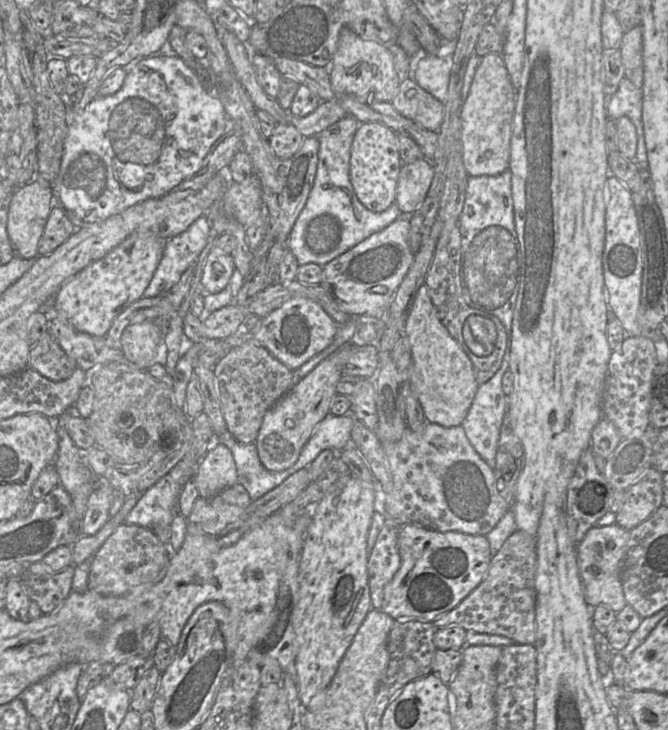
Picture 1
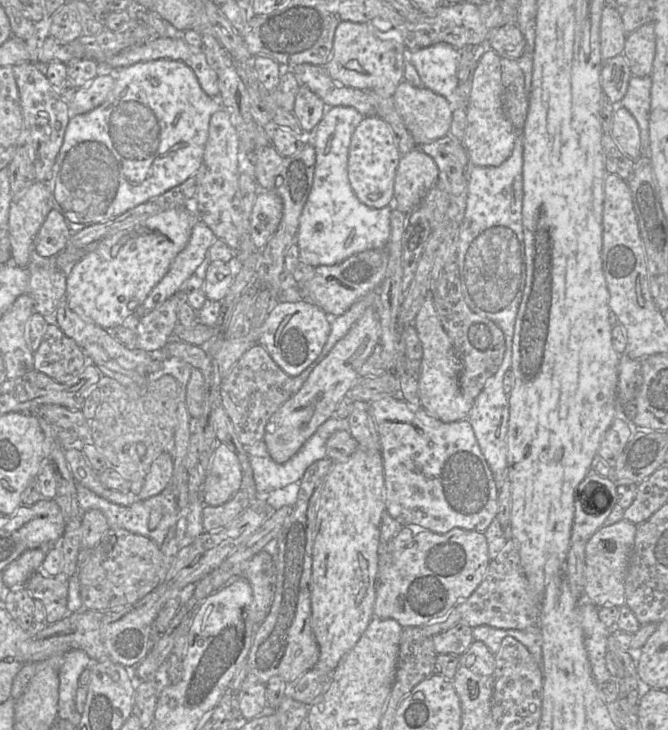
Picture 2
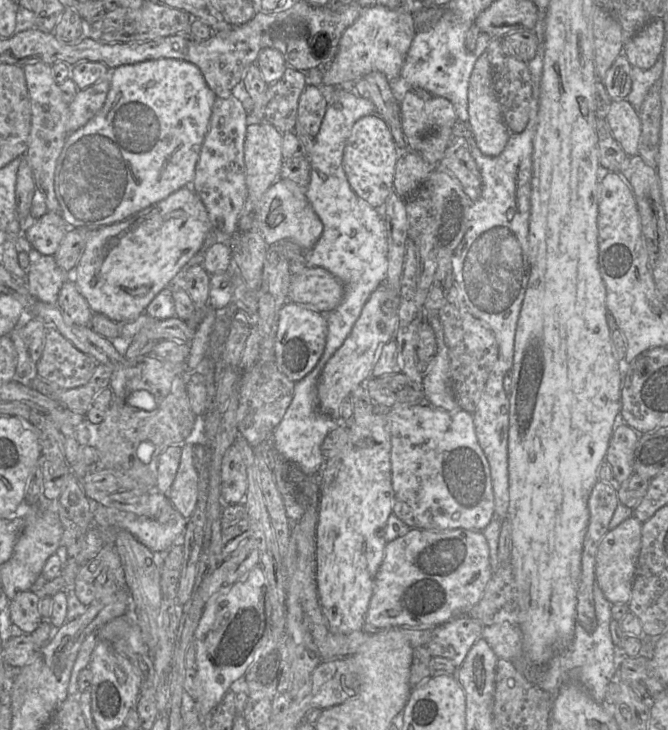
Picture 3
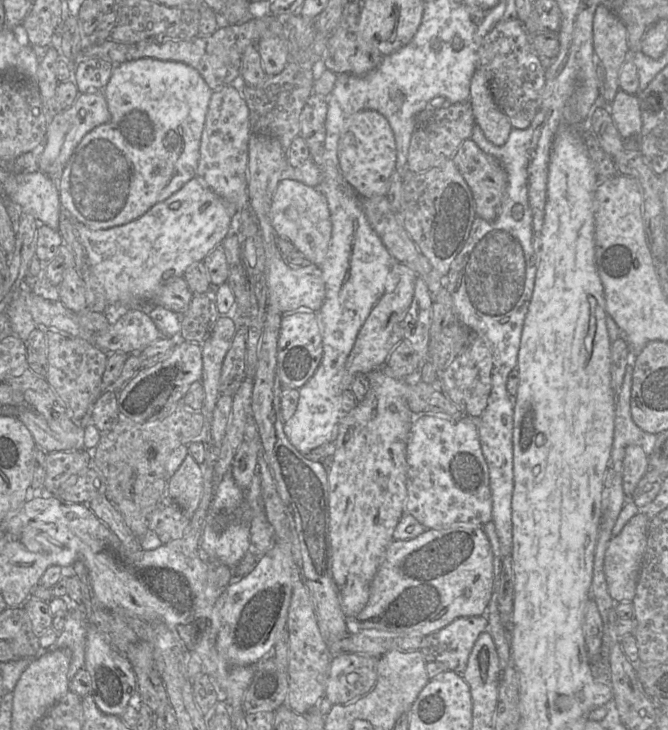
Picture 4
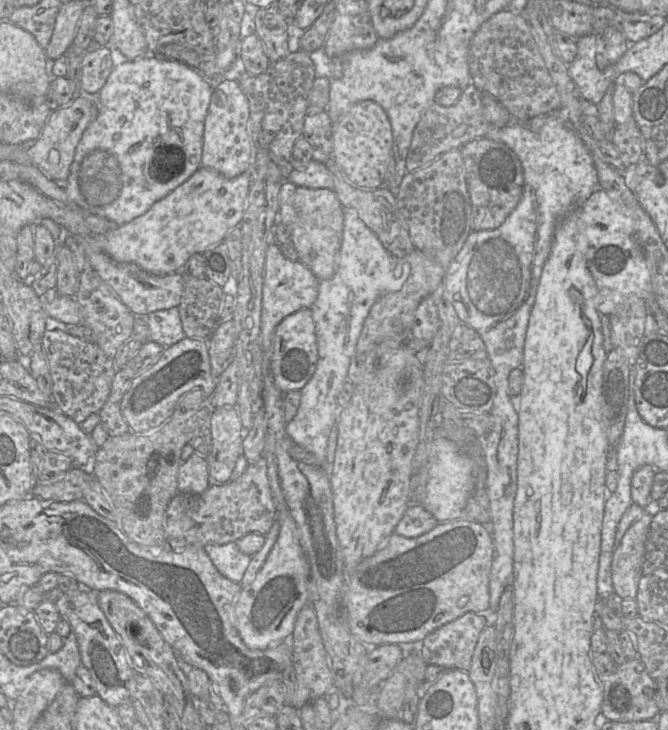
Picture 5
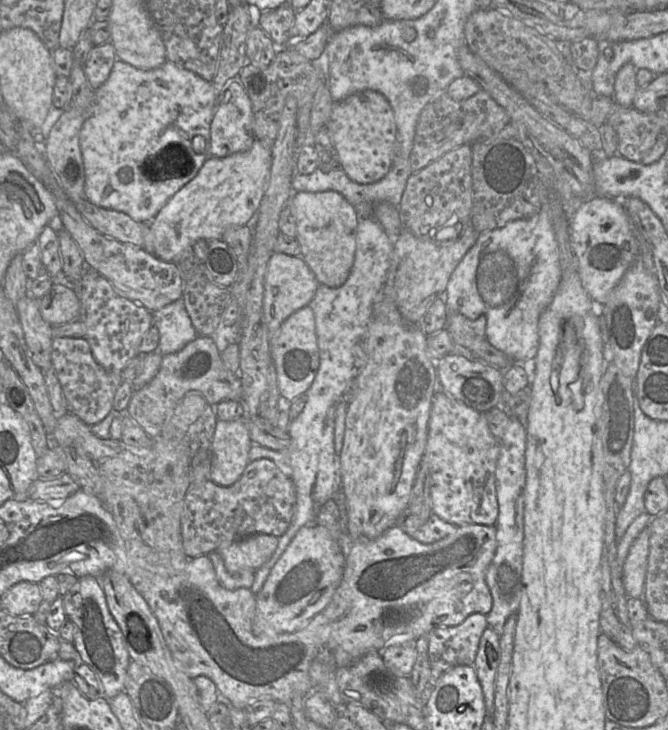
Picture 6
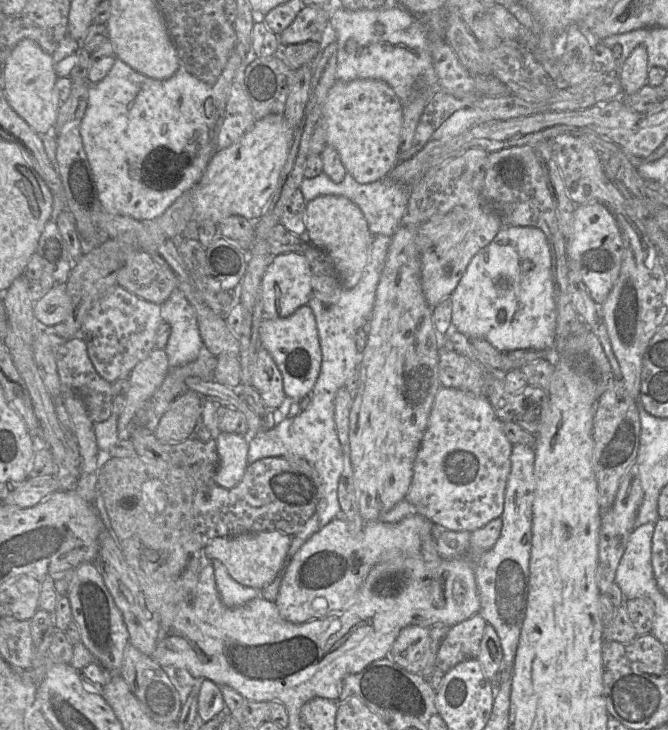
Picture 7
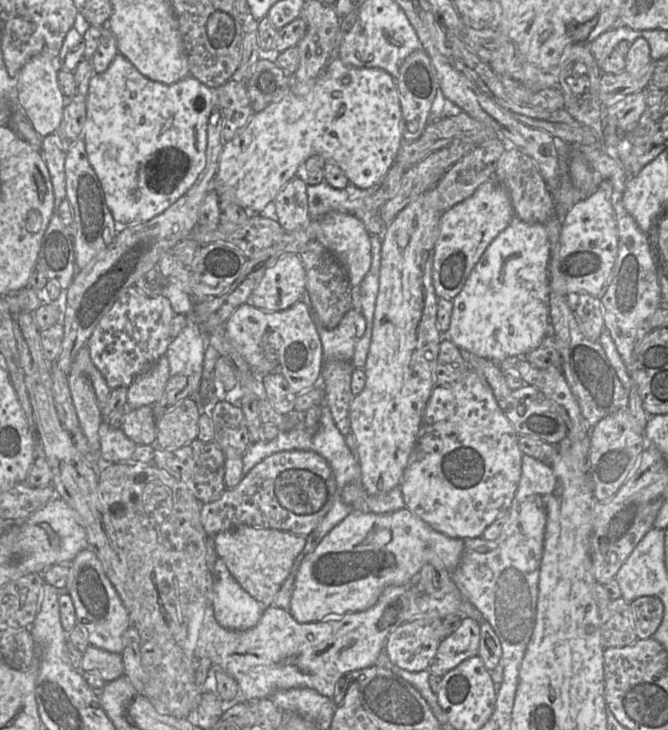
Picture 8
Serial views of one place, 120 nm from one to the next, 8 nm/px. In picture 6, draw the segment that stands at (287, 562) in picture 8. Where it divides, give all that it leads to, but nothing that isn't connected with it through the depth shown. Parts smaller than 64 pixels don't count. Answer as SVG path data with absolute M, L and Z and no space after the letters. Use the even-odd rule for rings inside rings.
M257 533L219 547L217 551L223 558L227 571L232 575L244 570L256 571L266 563L275 552L279 537Z

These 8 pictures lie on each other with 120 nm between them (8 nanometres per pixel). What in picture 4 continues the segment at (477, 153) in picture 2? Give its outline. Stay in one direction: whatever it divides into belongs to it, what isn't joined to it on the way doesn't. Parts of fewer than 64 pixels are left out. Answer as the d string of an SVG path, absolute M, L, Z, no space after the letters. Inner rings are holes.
M479 69L471 79L469 101L476 125L481 128L487 140L495 146L504 145L512 126L495 102L487 76Z

